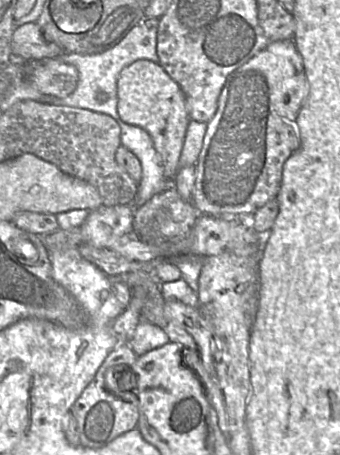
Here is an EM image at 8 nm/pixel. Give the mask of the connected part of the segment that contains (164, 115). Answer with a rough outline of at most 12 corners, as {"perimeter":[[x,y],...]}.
{"perimeter":[[140,59],[117,79],[117,112],[148,132],[174,178],[190,121],[179,85]]}

